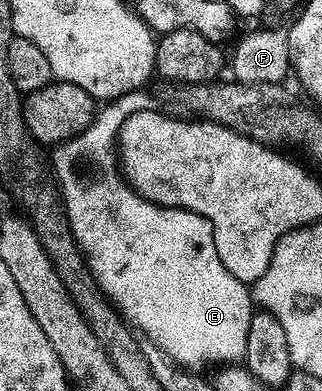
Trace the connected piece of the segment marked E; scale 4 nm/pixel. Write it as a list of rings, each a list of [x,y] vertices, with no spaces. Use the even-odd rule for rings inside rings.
[[[144,89],[131,91],[105,102],[87,129],[73,139],[65,139],[53,150],[56,152],[51,152],[50,166],[57,183],[90,183],[94,175],[94,203],[64,203],[64,208],[70,209],[70,212],[92,211],[69,213],[70,229],[88,262],[88,268],[104,290],[104,296],[147,342],[159,345],[174,361],[187,369],[204,369],[200,367],[208,367],[211,363],[239,364],[246,353],[246,337],[250,333],[254,300],[246,284],[238,281],[238,277],[234,277],[234,273],[222,265],[211,221],[193,211],[183,211],[180,207],[160,207],[143,199],[124,182],[118,171],[96,171],[107,147],[117,144],[126,117],[149,110],[146,92]]]

